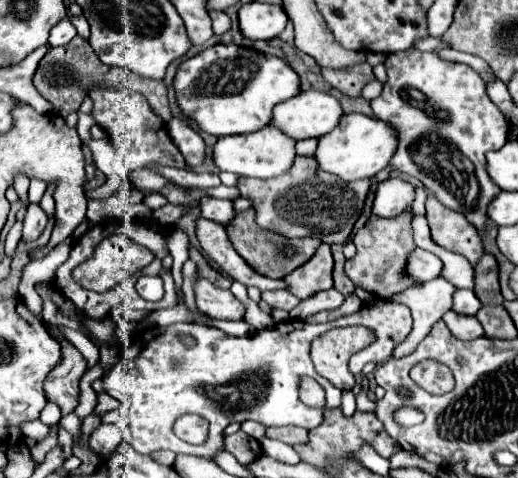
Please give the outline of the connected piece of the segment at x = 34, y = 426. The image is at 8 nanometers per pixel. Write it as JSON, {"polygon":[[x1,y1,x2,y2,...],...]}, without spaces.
{"polygon":[[40,420,24,422,24,424,20,426,20,430,26,430,26,436,34,438,36,442,38,442,38,440,42,440,44,436,48,436,48,426,46,426,46,424,42,424]]}

